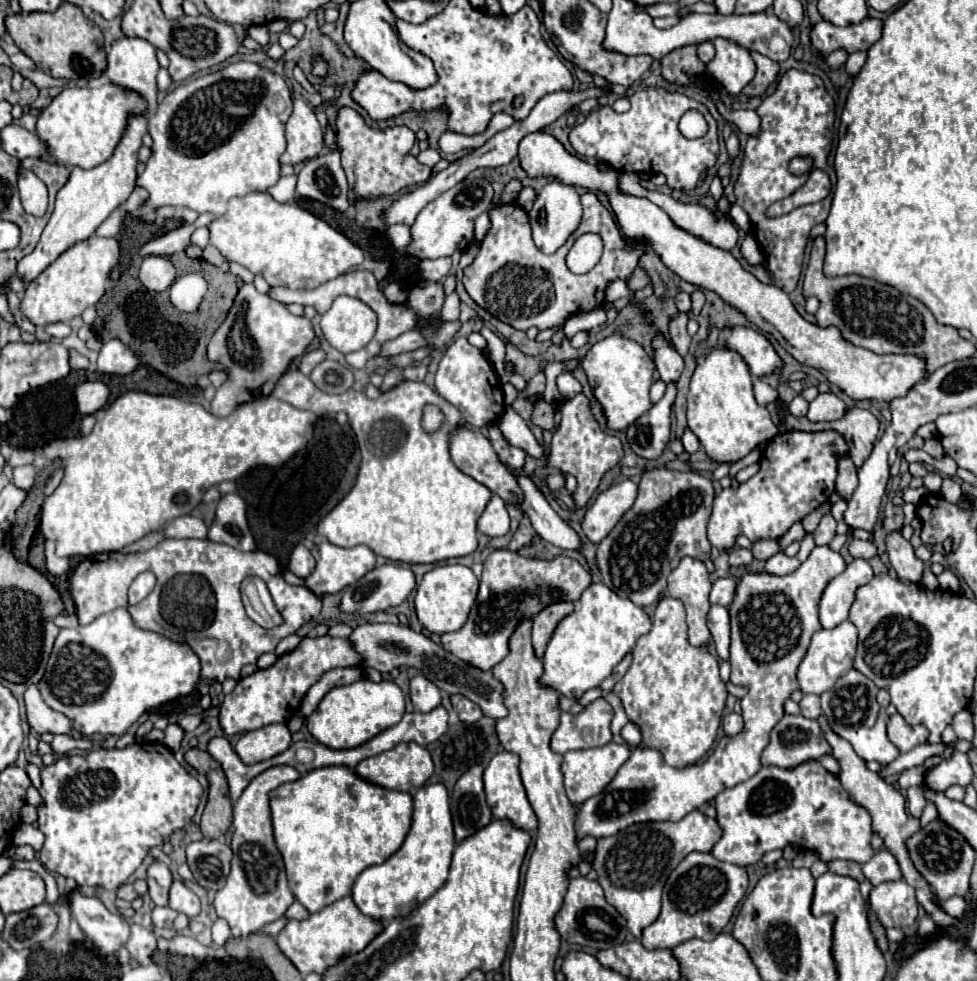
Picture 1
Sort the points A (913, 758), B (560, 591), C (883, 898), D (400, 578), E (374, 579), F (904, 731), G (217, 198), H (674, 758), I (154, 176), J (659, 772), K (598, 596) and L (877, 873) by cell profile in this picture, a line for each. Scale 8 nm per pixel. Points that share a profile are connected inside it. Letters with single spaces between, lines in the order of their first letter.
A
B
C
D E
F
G I
H
J
K
L

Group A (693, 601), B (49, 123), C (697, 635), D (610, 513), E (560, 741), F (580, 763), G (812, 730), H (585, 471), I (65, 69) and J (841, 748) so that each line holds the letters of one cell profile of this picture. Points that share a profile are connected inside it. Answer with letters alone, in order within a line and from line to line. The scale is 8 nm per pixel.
A C
B
D
E
F
G
H
I
J

